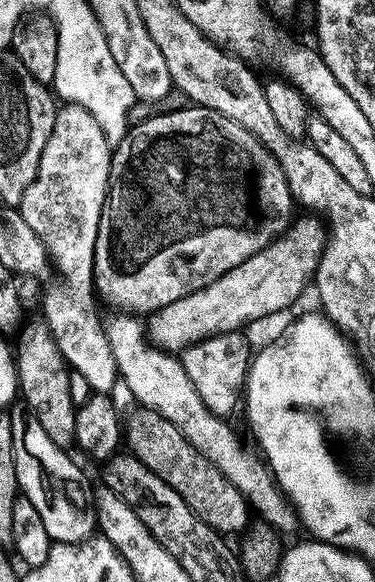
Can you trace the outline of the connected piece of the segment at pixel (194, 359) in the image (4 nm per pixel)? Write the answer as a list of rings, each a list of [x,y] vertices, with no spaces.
[[[243,332],[217,333],[216,336],[200,341],[197,345],[189,346],[183,350],[182,364],[188,378],[194,383],[202,403],[215,417],[221,419],[231,418],[236,404],[242,401],[242,390],[246,385],[246,378],[250,368],[250,353],[248,357],[248,341]]]

